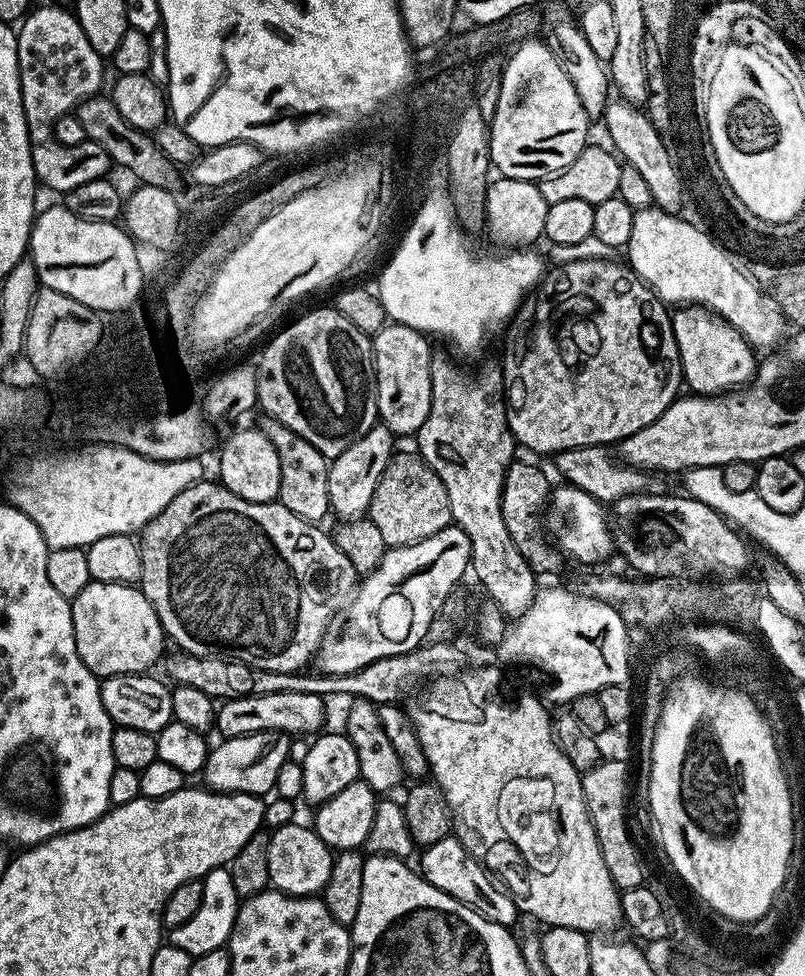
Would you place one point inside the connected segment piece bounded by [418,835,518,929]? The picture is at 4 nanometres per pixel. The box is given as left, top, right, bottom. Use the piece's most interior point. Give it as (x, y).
(449, 867)

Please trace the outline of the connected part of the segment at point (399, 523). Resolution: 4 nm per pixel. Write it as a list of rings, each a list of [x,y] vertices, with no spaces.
[[[419,454],[393,455],[372,495],[370,518],[378,526],[388,548],[422,542],[453,523],[450,498],[442,478]]]

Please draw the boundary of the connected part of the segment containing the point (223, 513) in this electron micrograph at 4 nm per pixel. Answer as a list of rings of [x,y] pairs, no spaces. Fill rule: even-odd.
[[[219,482],[208,483],[191,484],[189,488],[182,490],[182,494],[178,494],[178,498],[174,498],[174,502],[170,502],[170,506],[166,506],[166,510],[162,510],[162,514],[158,514],[158,518],[150,521],[139,533],[138,543],[142,554],[139,589],[154,606],[165,637],[171,643],[173,640],[177,649],[194,656],[231,658],[264,671],[303,673],[309,667],[307,664],[311,665],[315,661],[332,617],[341,611],[342,605],[353,595],[358,584],[356,570],[346,554],[339,549],[335,539],[329,533],[327,536],[313,521],[298,518],[298,514],[286,510],[286,506],[279,502],[250,502]]]

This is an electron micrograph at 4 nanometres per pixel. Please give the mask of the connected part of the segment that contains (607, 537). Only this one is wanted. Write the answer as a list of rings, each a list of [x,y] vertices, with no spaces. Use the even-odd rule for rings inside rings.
[[[565,483],[563,487],[551,489],[550,499],[542,516],[542,524],[551,543],[565,557],[573,556],[580,564],[600,564],[603,560],[610,559],[612,552],[614,556],[614,529],[608,525],[605,505],[586,490],[569,483]]]

